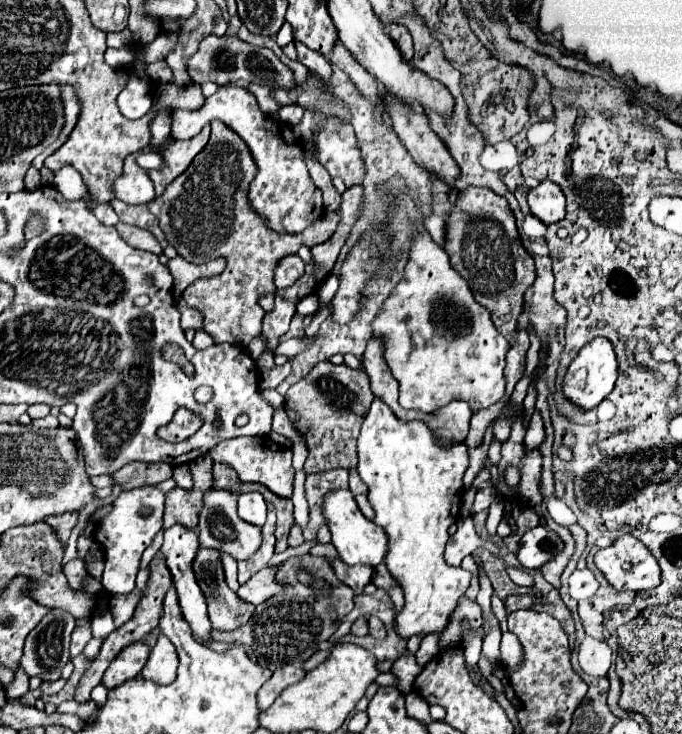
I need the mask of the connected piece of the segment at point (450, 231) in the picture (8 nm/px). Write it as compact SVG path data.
M482 187L454 189L452 209L446 221L444 251L450 257L452 269L468 281L474 299L492 313L496 329L510 337L516 331L518 317L524 309L524 293L528 293L536 281L536 269L530 253L522 247L506 199Z

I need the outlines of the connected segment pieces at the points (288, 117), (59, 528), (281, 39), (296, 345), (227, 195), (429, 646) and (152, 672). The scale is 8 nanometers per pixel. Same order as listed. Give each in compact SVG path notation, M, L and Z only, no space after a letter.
M295 103L288 106L281 106L279 109L279 114L281 121L284 121L284 123L290 127L294 127L301 122L304 109Z
M78 513L50 515L50 517L44 519L44 523L48 523L48 525L56 531L58 541L62 541L62 545L66 545L66 543L68 543L68 537L70 537L70 531L72 531L72 527L76 525L76 517L78 517Z
M285 21L276 35L276 42L281 48L283 48L292 41L292 27L287 21Z
M302 337L302 339L286 339L280 341L280 345L272 351L274 355L286 355L286 357L294 357L298 353L302 353L302 349L306 349L310 345L310 337Z
M212 121L210 125L212 135L206 149L202 149L200 155L196 155L192 165L178 179L174 179L160 197L148 203L148 209L160 219L160 227L166 233L168 245L172 245L178 251L178 255L186 261L202 265L218 257L226 259L226 267L220 275L202 277L202 281L194 281L186 287L182 299L188 303L188 307L194 307L204 315L204 331L214 339L214 343L232 343L238 347L246 347L254 337L260 335L264 309L258 305L258 297L276 291L272 275L278 261L286 255L296 253L302 245L314 247L330 239L334 235L334 229L338 227L338 213L324 213L324 217L314 221L314 225L296 235L274 233L272 229L268 229L248 205L248 185L256 175L256 163L252 161L246 143L222 121Z
M440 633L436 635L428 635L422 643L420 643L420 649L416 653L416 661L420 667L424 667L430 659L434 659L438 655L438 639L440 639Z
M160 635L156 647L150 651L150 657L148 657L148 663L142 671L142 677L152 679L162 685L168 685L176 679L176 669L178 669L176 649L170 643L170 639Z

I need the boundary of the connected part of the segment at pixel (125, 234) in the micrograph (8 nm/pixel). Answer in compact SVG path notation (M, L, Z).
M118 223L116 229L118 229L118 235L122 235L122 239L130 247L142 249L142 251L150 251L150 253L156 253L156 255L162 255L162 247L158 245L156 237L152 233L148 233L146 229L132 227L132 225L124 225L124 223Z

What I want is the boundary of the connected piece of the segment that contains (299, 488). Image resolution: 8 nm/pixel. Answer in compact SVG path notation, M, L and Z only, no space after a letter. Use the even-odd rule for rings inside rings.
M304 469L296 471L294 477L294 495L292 495L292 503L294 503L294 519L303 530L309 521L308 503L304 497L304 477L306 472Z

